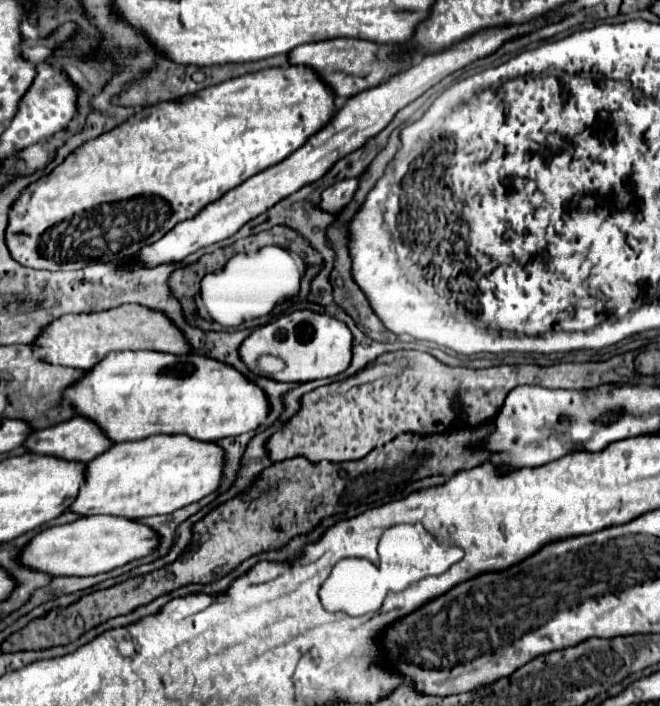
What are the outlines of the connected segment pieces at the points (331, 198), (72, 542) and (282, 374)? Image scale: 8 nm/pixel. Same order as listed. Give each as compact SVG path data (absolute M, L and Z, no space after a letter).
M345 179L341 183L335 183L333 187L323 191L321 207L325 207L325 211L339 213L353 199L357 187L359 187L359 179Z
M93 515L41 531L25 547L25 551L21 553L21 561L37 571L51 573L53 577L85 577L111 571L115 567L121 567L129 561L153 553L159 545L159 539L159 533L135 519L115 515Z
M297 309L273 323L267 323L255 329L243 343L241 343L241 357L249 369L253 369L261 355L273 355L285 363L281 371L275 373L277 381L315 381L333 377L345 371L353 357L353 335L349 327L329 315L315 313L311 309Z

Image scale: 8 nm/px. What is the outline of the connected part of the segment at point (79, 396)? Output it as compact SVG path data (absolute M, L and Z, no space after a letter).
M121 351L117 355L107 355L97 367L93 367L81 381L77 381L67 391L67 403L79 409L83 417L89 417L99 423L99 427L115 441L135 441L145 439L149 435L175 435L185 433L193 435L195 439L217 441L225 437L237 437L247 431L255 431L261 421L271 413L269 407L263 407L261 391L251 391L259 387L255 381L247 379L229 363L217 361L213 357L203 357L195 353L187 355L173 355L163 351Z

